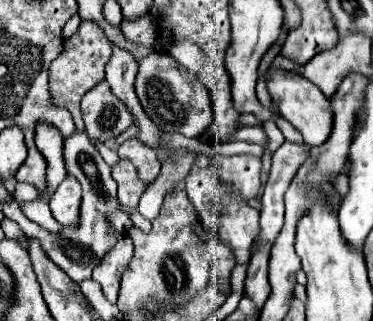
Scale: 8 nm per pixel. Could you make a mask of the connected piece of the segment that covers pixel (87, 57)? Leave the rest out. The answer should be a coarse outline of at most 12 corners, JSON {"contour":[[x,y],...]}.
{"contour":[[82,21],[50,65],[52,97],[84,131],[80,101],[104,79],[112,43]]}

